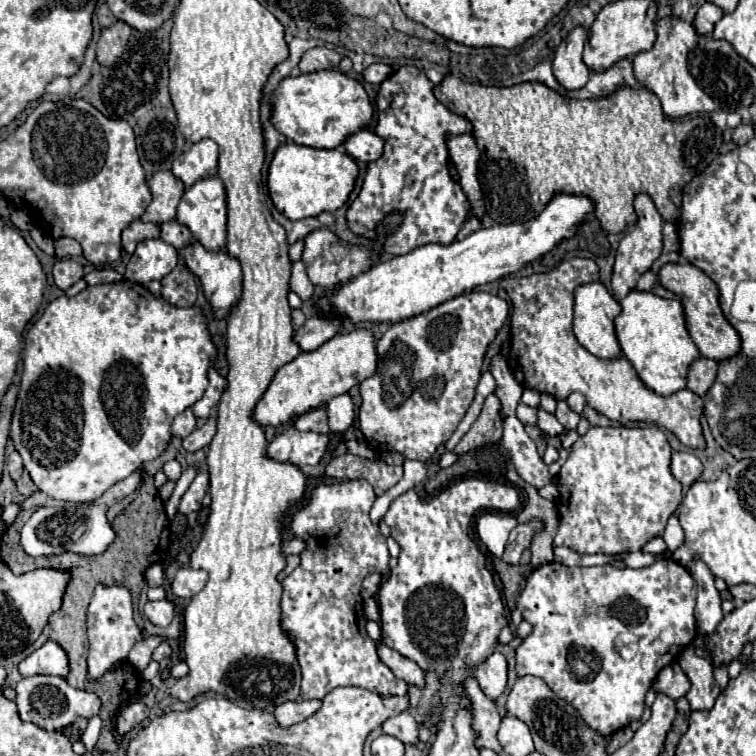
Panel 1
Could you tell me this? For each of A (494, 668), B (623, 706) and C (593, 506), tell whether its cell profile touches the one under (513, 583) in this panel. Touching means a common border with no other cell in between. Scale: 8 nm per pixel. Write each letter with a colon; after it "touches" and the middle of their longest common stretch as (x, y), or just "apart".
A: apart
B: touches (522, 589)
C: apart

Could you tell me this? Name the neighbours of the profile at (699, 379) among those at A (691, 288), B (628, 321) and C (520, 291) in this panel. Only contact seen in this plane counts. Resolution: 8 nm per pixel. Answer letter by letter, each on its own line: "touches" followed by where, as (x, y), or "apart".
A: touches (709, 357)
B: touches (688, 371)
C: touches (694, 393)

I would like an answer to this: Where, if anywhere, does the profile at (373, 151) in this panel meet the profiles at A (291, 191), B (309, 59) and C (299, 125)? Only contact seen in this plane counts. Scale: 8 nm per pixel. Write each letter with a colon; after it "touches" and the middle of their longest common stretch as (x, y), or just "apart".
A: touches (348, 153)
B: apart
C: touches (353, 134)

